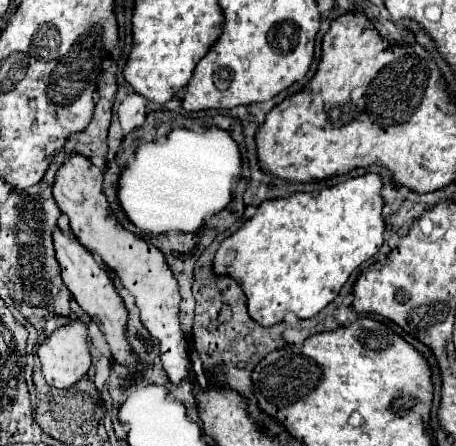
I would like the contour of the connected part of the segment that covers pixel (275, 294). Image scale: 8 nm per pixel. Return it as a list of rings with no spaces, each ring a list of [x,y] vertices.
[[[368,172],[368,174],[364,174],[364,176],[348,178],[346,182],[340,182],[340,184],[336,184],[336,186],[324,188],[324,190],[320,190],[320,192],[316,192],[316,194],[296,192],[296,194],[292,194],[292,196],[266,200],[266,202],[262,202],[262,204],[258,206],[258,212],[256,212],[250,220],[246,220],[232,236],[228,236],[228,238],[220,244],[220,250],[216,252],[216,258],[214,258],[214,270],[216,270],[218,274],[232,274],[232,278],[236,278],[236,280],[242,282],[242,288],[244,288],[244,292],[246,292],[246,296],[248,296],[248,312],[250,312],[250,316],[252,316],[258,324],[262,324],[262,326],[274,326],[274,324],[282,322],[288,312],[294,312],[298,318],[312,318],[312,316],[316,316],[326,304],[330,304],[330,302],[338,296],[338,292],[340,292],[340,288],[344,286],[344,282],[348,280],[348,276],[350,276],[364,260],[372,258],[372,256],[380,250],[380,246],[384,244],[386,220],[384,220],[384,216],[382,216],[382,208],[384,208],[382,186],[384,186],[382,176],[376,174],[376,172]]]

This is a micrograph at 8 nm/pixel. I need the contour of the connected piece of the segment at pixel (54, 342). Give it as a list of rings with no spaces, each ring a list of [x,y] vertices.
[[[74,320],[74,322],[68,322],[66,326],[58,328],[52,336],[48,336],[40,344],[38,358],[42,362],[42,372],[44,372],[44,378],[46,378],[48,384],[52,384],[56,388],[70,388],[80,378],[84,378],[88,374],[88,368],[92,366],[88,326],[80,320]]]

